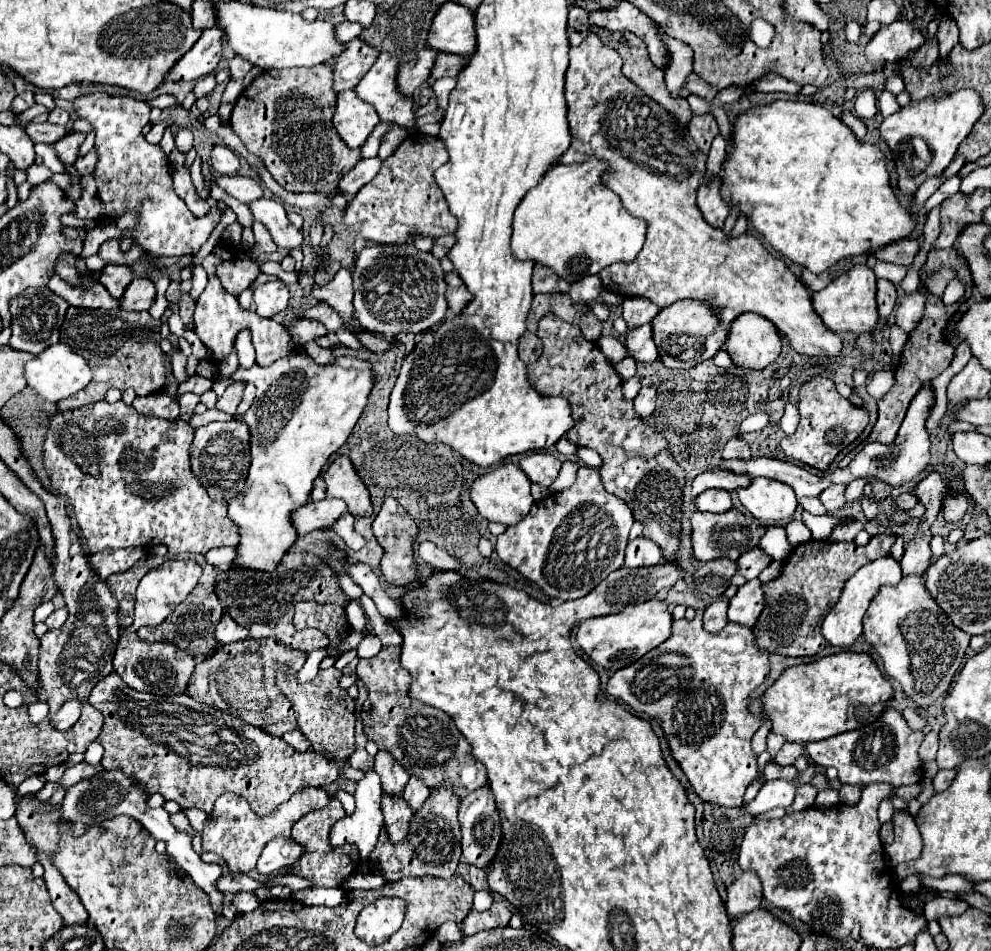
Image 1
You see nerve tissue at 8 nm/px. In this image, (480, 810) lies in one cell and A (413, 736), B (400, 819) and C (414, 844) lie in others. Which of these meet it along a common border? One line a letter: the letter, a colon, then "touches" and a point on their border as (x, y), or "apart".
A: touches (472, 791)
B: apart
C: touches (459, 827)

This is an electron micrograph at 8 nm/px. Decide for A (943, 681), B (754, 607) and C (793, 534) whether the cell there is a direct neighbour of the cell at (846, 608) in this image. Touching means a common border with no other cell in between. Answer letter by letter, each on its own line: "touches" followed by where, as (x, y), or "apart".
A: touches (872, 601)
B: apart
C: apart

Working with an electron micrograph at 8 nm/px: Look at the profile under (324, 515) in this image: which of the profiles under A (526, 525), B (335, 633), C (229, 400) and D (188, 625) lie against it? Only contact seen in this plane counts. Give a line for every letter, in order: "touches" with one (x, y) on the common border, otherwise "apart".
A: apart
B: apart
C: apart
D: apart

